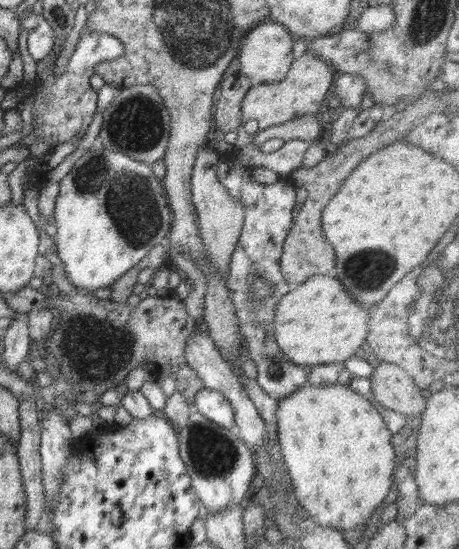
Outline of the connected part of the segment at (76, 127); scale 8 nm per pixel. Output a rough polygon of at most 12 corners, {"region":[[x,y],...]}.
{"region":[[88,30],[64,74],[35,80],[31,124],[51,148],[84,136],[98,107],[89,84],[118,38]]}

